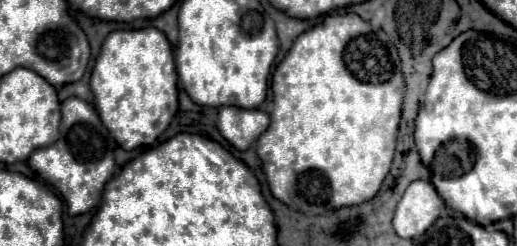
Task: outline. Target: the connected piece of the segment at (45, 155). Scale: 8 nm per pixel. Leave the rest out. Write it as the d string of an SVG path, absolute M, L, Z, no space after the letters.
M70 97L62 103L62 121L60 121L60 139L50 145L36 149L28 165L48 181L66 201L70 215L80 215L94 209L100 201L106 181L114 173L114 139L102 125L96 109L76 97Z

